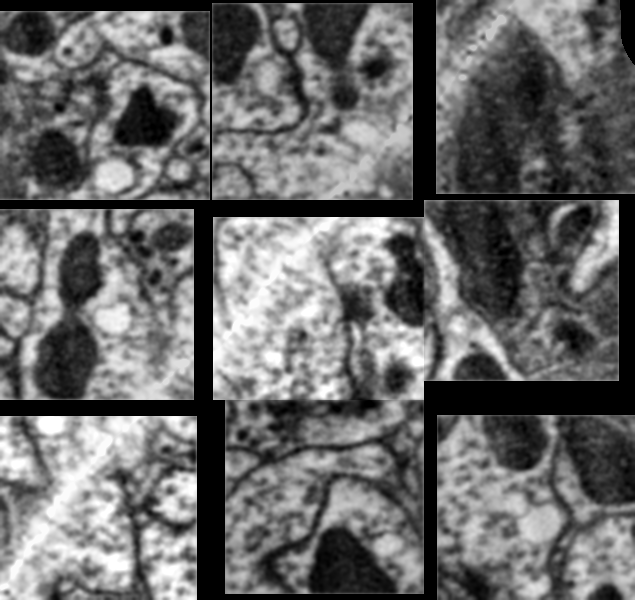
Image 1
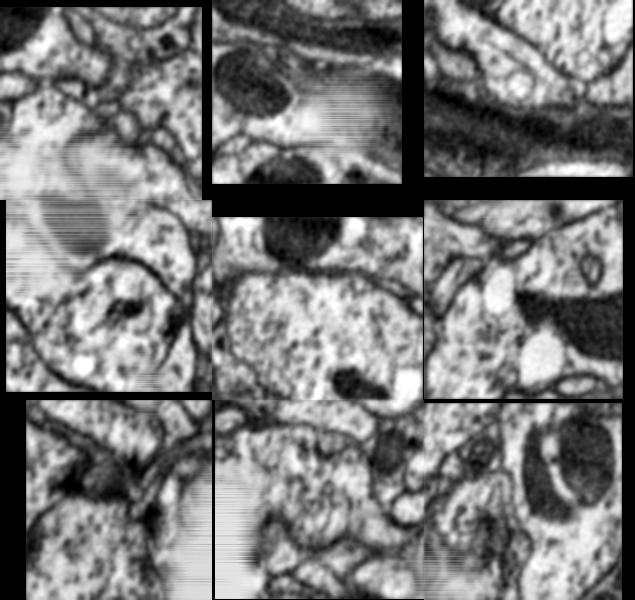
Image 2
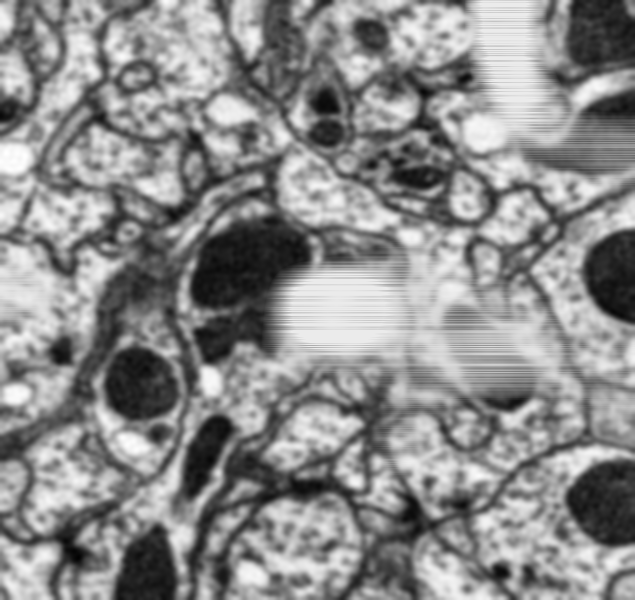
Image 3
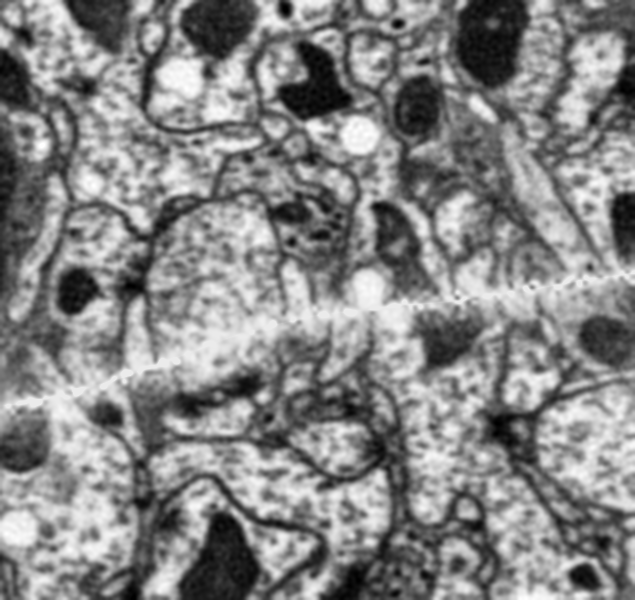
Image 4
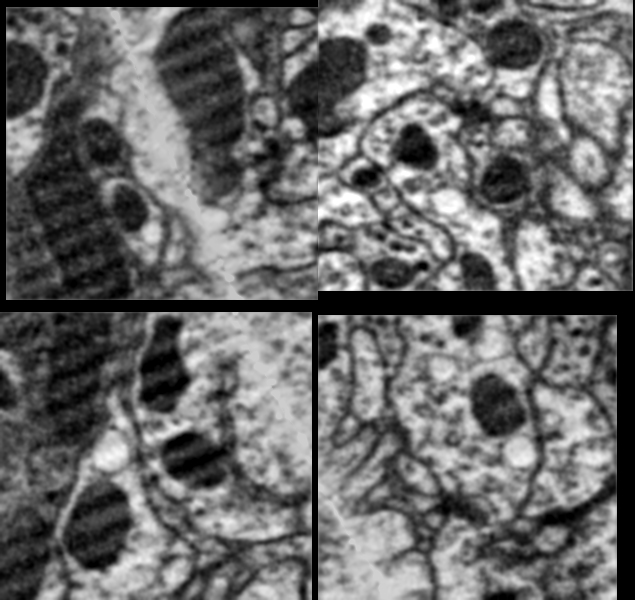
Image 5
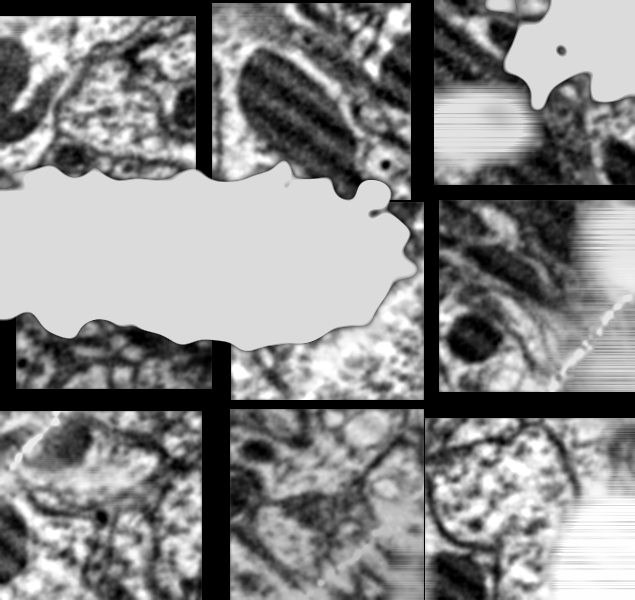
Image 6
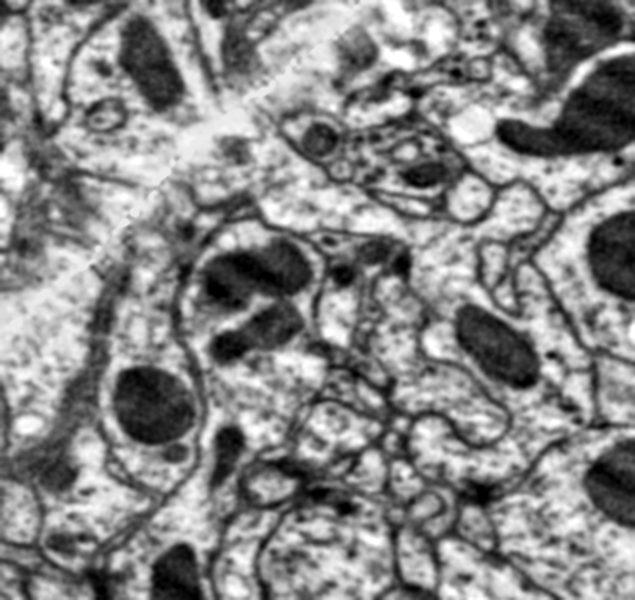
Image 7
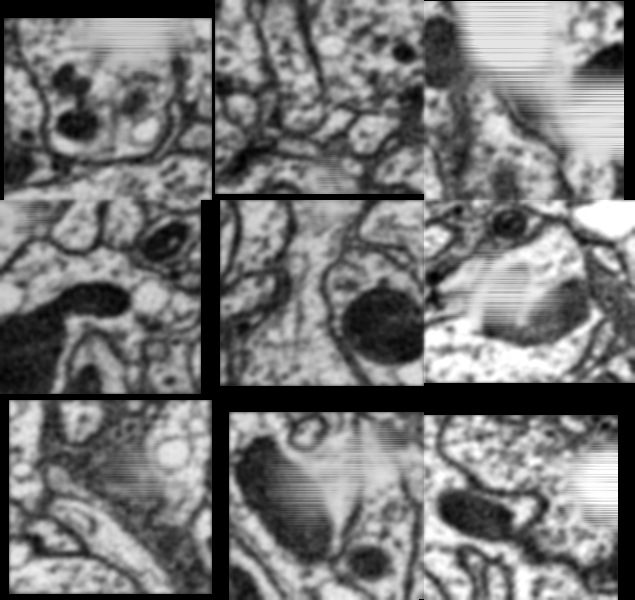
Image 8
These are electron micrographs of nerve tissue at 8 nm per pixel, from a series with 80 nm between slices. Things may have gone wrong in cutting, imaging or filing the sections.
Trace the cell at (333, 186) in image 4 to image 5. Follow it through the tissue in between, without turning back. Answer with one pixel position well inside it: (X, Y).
(403, 219)

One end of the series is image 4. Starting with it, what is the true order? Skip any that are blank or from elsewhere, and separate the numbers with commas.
4, 1, 5, 6, 2, 8, 7, 3

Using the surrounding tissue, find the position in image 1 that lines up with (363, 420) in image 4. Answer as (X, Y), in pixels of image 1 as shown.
(154, 474)

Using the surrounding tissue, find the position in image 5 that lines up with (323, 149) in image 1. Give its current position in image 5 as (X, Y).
(237, 230)

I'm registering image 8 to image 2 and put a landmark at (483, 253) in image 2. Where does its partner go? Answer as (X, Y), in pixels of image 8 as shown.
(39, 517)

